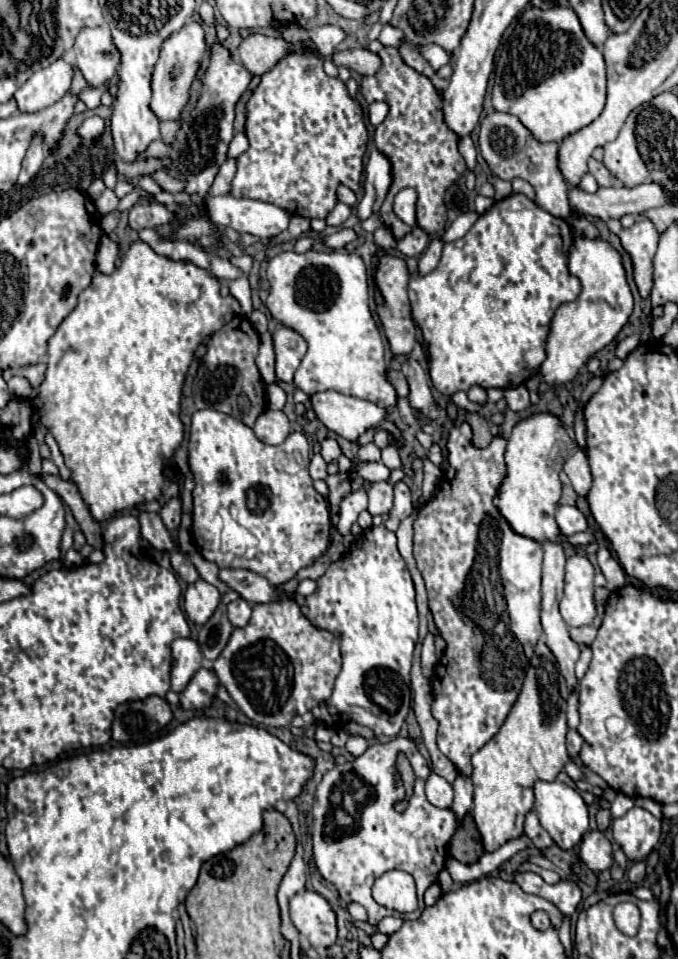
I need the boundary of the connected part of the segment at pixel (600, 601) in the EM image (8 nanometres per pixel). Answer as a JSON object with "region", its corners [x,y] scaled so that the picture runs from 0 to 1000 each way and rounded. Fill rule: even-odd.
{"region":[[[895,613],[878,614],[878,627],[879,627],[879,644],[875,648],[875,652],[883,656],[888,650],[888,643],[892,639],[892,630],[900,620],[900,616]]]}

